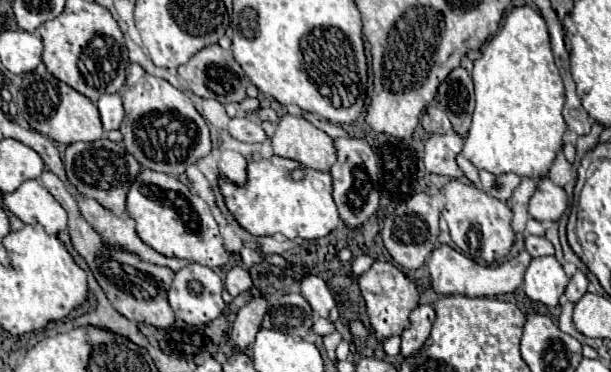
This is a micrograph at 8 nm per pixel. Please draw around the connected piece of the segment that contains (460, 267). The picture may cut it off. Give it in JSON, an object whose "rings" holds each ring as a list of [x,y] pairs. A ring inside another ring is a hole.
{"rings":[[[440,244],[428,258],[428,272],[434,292],[438,294],[464,294],[464,296],[502,296],[514,292],[524,278],[524,272],[530,264],[530,254],[522,250],[516,258],[498,264],[498,266],[480,266],[474,260],[466,258],[464,254],[456,252],[452,246]]]}

